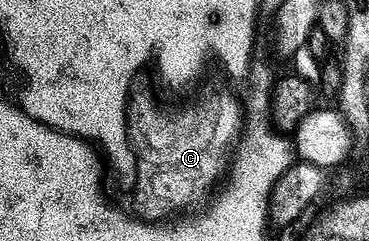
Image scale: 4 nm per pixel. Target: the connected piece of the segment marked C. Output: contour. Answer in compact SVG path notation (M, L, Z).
M136 90L128 100L127 139L130 141L135 159L151 159L151 163L143 163L143 167L134 169L134 214L167 221L200 208L212 196L211 191L217 183L218 175L222 176L228 170L229 156L240 142L239 135L241 136L244 118L240 98L238 101L231 93L207 91L187 107L179 107L176 111L163 111L157 107L154 97L149 92Z

